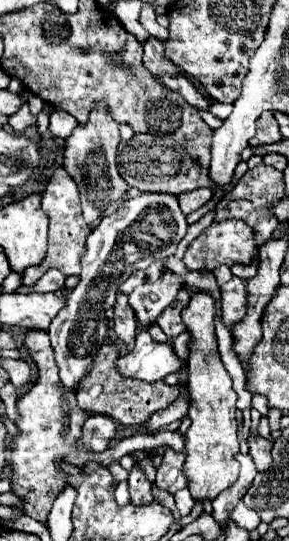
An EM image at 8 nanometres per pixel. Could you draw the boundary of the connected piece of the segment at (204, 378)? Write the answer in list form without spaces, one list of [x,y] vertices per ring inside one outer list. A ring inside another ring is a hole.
[[[201,291],[191,297],[187,309],[183,309],[183,321],[187,331],[191,333],[191,355],[187,365],[187,385],[191,393],[191,409],[189,419],[193,421],[185,433],[185,453],[187,461],[183,473],[187,477],[187,489],[195,501],[213,501],[221,491],[231,487],[237,481],[239,463],[235,455],[239,453],[239,437],[237,437],[237,417],[235,403],[237,393],[231,385],[231,377],[221,363],[215,339],[215,301],[209,293]]]

